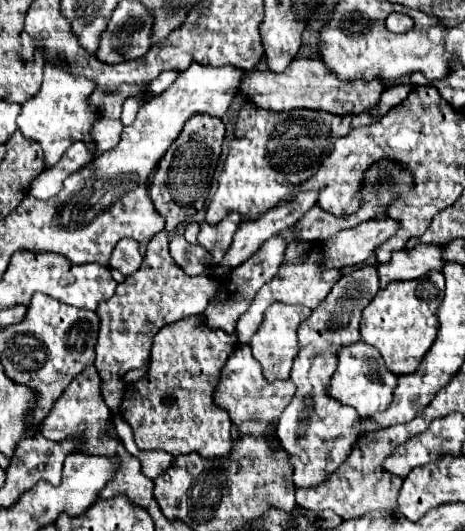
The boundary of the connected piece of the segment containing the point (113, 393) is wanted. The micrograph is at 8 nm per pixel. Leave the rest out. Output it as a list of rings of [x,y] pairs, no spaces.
[[[193,115],[185,123],[181,135],[167,149],[167,153],[163,155],[163,159],[159,161],[157,169],[151,173],[149,179],[149,195],[153,199],[157,213],[165,219],[165,229],[149,241],[141,267],[135,273],[127,275],[125,281],[117,285],[115,295],[111,299],[99,303],[97,307],[101,327],[99,327],[99,343],[95,347],[97,351],[95,367],[99,375],[103,375],[103,399],[107,399],[107,405],[111,407],[113,413],[117,413],[123,397],[123,375],[129,369],[143,367],[147,363],[155,331],[183,317],[201,315],[207,309],[211,297],[215,297],[217,293],[217,283],[211,281],[209,275],[205,273],[199,277],[183,275],[183,271],[179,271],[179,267],[169,255],[169,235],[175,229],[179,229],[185,221],[189,221],[191,211],[187,211],[183,203],[175,203],[175,199],[171,199],[171,191],[167,191],[165,177],[169,177],[167,171],[171,171],[171,159],[175,159],[175,151],[179,151],[179,147],[187,147],[187,143],[199,143],[199,147],[207,147],[207,151],[211,151],[211,159],[217,159],[221,155],[223,139],[225,139],[225,125],[217,117]]]

